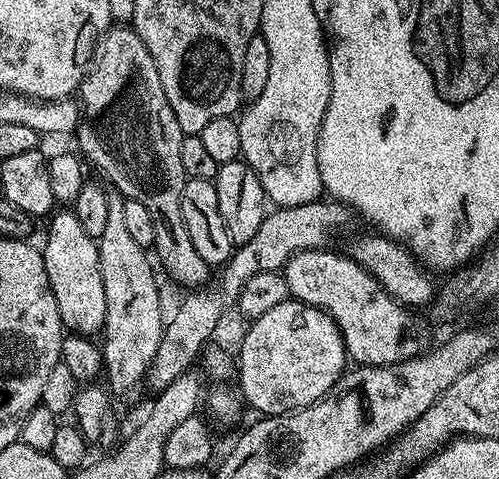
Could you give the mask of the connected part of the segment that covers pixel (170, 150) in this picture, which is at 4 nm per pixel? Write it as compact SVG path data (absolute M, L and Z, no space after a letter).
M113 25L102 35L97 45L96 56L81 82L79 102L81 122L77 126L75 139L81 146L80 154L87 159L89 155L88 162L93 162L125 199L141 202L151 213L151 221L155 221L152 250L157 251L170 277L175 282L182 283L185 289L204 288L210 282L211 268L207 261L203 261L203 257L199 257L199 253L195 253L195 244L191 242L191 237L187 234L187 225L183 221L181 198L187 176L183 169L183 161L179 157L179 145L183 138L179 121L175 121L175 113L167 101L167 93L163 93L163 81L159 81L155 57L147 53L143 37L139 37L132 26Z

